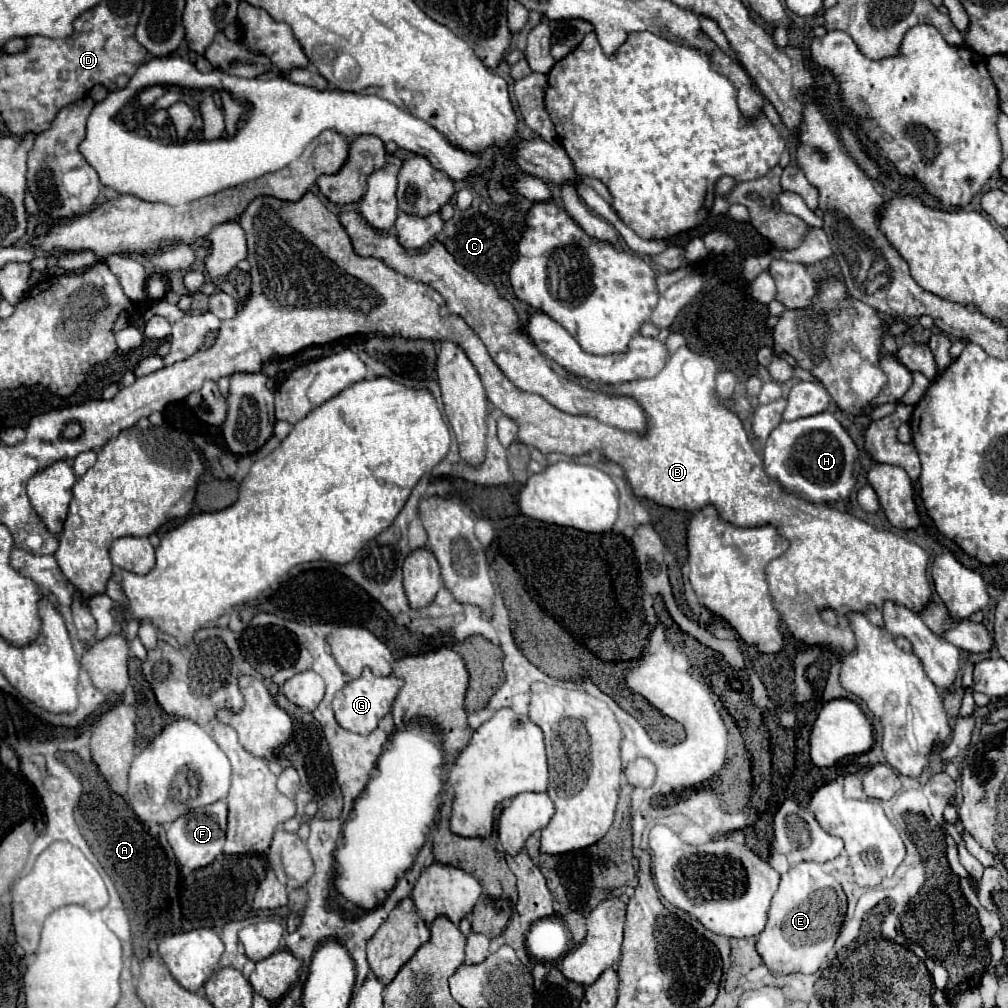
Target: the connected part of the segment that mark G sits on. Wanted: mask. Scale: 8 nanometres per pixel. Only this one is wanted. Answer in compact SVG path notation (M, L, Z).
M363 670L363 674L349 684L345 684L333 698L333 712L339 726L343 726L349 732L355 734L371 734L379 720L391 712L393 700L397 698L399 690L403 686L403 680L397 676L375 676L371 670Z

